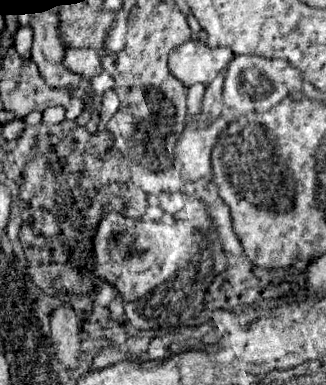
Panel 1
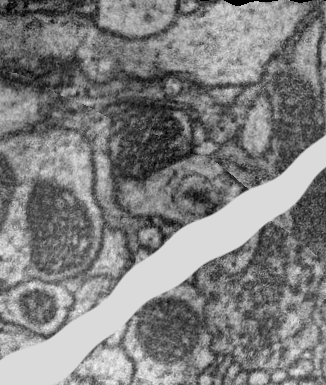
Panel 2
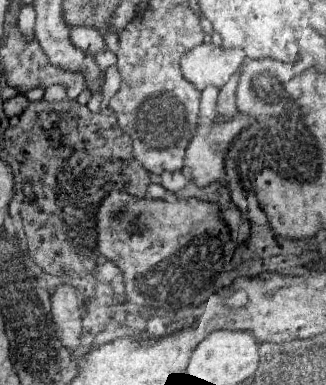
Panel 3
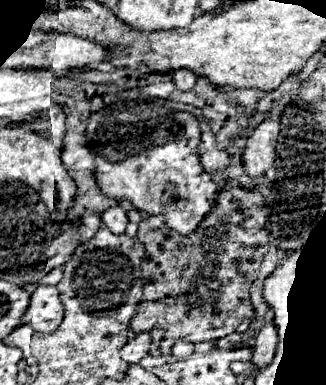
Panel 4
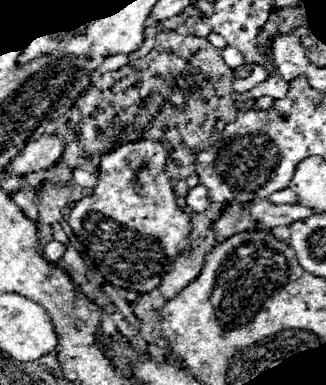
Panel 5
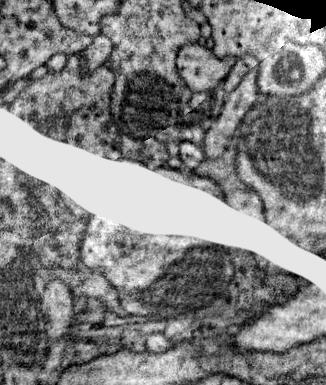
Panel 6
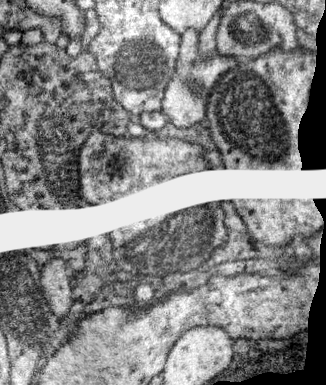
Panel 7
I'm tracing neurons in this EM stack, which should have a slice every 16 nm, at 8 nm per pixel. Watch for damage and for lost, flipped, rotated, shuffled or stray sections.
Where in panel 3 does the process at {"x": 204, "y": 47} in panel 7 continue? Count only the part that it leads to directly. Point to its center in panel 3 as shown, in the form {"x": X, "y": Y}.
{"x": 226, "y": 104}

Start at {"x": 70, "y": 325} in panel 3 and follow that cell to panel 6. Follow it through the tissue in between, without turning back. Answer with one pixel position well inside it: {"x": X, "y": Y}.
{"x": 57, "y": 300}

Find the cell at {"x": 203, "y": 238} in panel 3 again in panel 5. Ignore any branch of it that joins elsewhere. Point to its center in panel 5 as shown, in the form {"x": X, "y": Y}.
{"x": 130, "y": 228}

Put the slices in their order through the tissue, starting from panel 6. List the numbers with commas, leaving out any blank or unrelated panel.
6, 4, 5, 2, 1, 3, 7

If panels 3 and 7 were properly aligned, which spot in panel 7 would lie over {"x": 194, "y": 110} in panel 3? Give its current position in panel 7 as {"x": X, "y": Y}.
{"x": 173, "y": 54}

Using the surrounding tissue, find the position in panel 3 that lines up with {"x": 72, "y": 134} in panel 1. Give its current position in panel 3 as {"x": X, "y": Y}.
{"x": 74, "y": 111}

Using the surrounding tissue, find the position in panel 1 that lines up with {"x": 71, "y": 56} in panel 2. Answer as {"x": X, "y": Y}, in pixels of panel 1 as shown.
{"x": 251, "y": 330}

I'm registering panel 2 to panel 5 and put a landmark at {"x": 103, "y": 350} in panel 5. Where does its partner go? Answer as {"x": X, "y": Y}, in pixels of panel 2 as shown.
{"x": 63, "y": 60}

